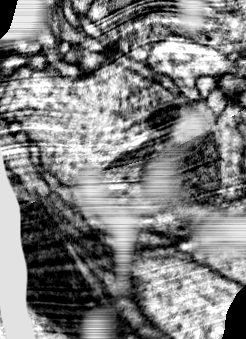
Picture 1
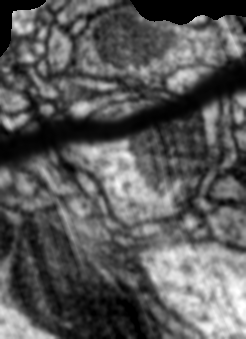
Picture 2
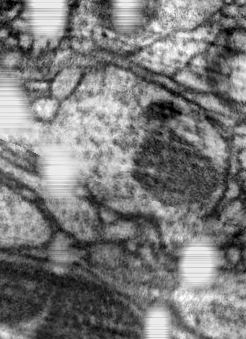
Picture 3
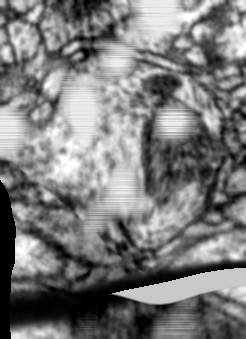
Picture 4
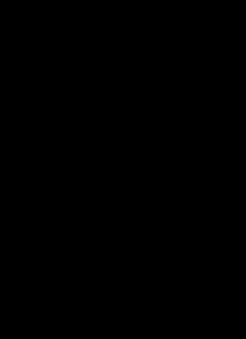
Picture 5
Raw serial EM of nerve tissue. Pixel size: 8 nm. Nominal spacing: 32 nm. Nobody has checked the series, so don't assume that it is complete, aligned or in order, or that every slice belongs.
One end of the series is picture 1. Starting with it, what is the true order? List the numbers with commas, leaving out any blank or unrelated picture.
1, 2, 4, 3

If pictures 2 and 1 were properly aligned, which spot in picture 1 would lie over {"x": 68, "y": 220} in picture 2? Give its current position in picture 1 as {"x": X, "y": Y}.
{"x": 54, "y": 199}

